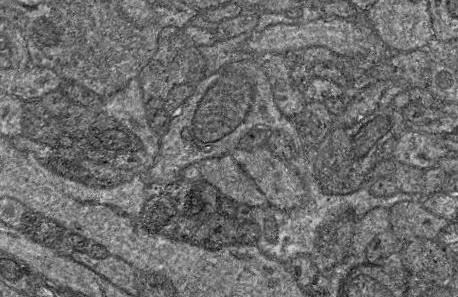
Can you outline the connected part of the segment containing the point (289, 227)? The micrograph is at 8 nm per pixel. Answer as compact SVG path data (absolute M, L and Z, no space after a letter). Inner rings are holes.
M306 146L288 161L290 166L302 179L306 189L305 201L300 206L289 211L282 211L271 206L266 208L252 208L253 221L259 226L260 230L260 236L256 242L256 246L268 257L278 260L284 264L299 255L311 255L316 249L316 239L320 229L325 224L332 223L342 215L352 215L356 219L359 219L368 211L376 207L389 209L398 202L411 201L414 198L417 198L411 194L401 191L398 191L391 196L377 197L370 192L367 186L362 186L356 191L348 194L332 194L324 192L316 177L316 158L316 146ZM269 216L274 218L277 225L277 235L274 241L269 241L265 235L265 222Z

